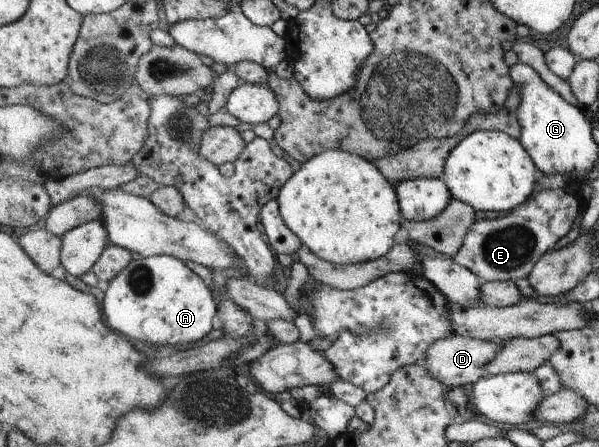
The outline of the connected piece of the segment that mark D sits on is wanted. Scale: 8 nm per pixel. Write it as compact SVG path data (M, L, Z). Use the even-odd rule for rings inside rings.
M455 335L435 343L431 346L422 362L427 367L432 377L439 379L439 382L446 384L449 388L459 385L473 385L484 376L484 368L489 364L502 349L498 340L474 339Z

